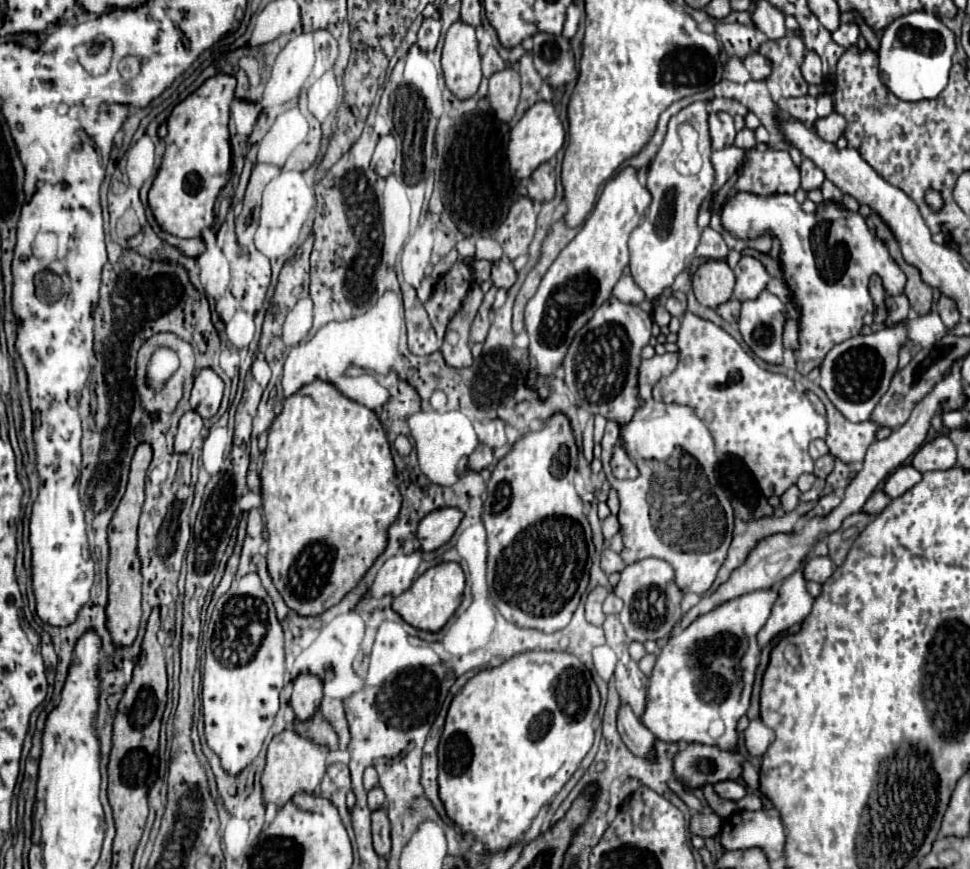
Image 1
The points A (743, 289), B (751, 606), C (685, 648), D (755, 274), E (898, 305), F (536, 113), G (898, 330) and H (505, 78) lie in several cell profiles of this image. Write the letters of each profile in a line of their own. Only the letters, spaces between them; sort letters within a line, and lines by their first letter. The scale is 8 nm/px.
A D
B C
E
F
G
H

